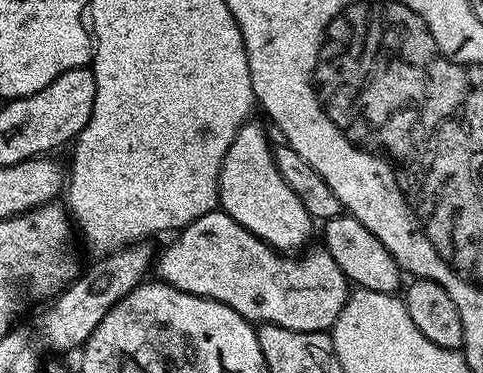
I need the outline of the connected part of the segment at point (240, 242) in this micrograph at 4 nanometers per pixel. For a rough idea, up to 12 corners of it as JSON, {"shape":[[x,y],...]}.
{"shape":[[220,210],[156,279],[254,325],[329,332],[349,279],[324,246],[279,252]]}

